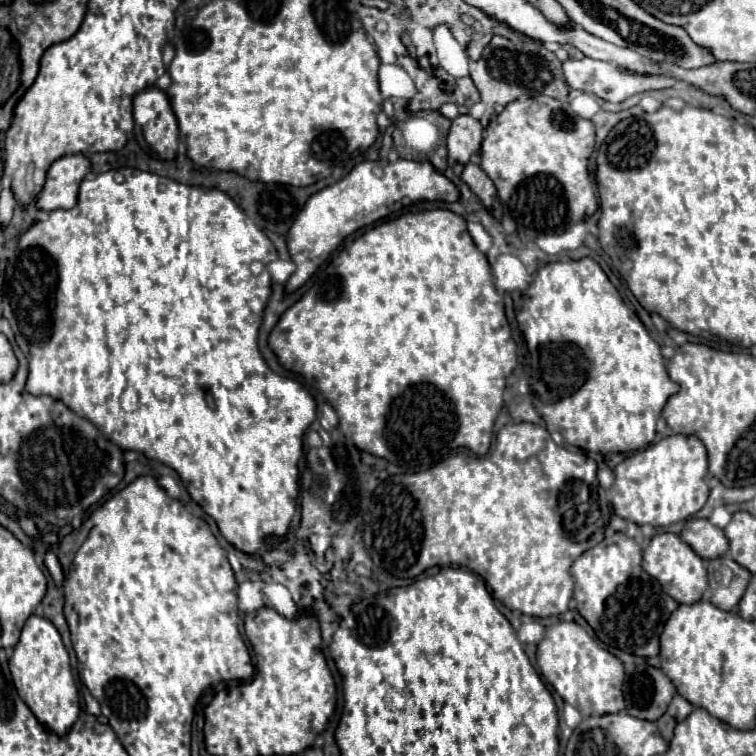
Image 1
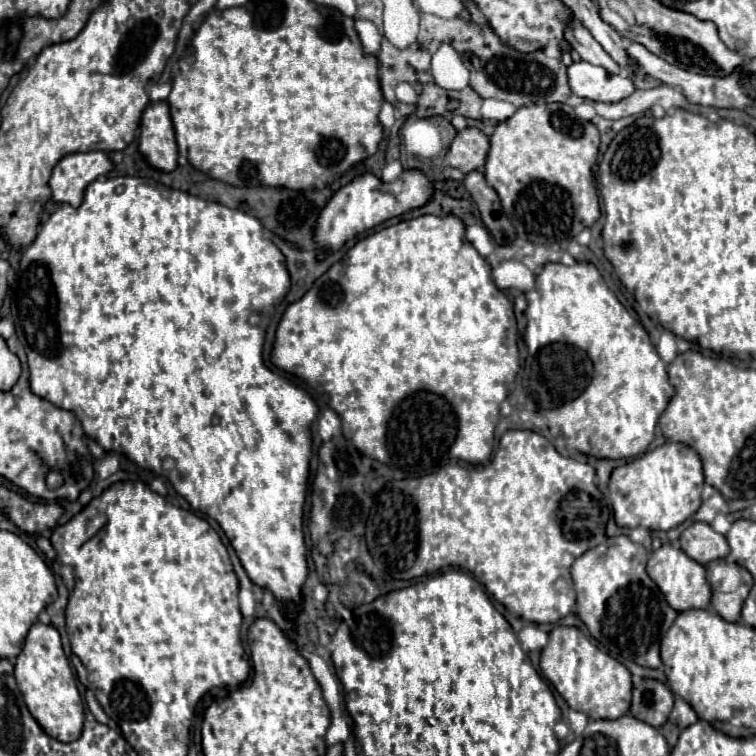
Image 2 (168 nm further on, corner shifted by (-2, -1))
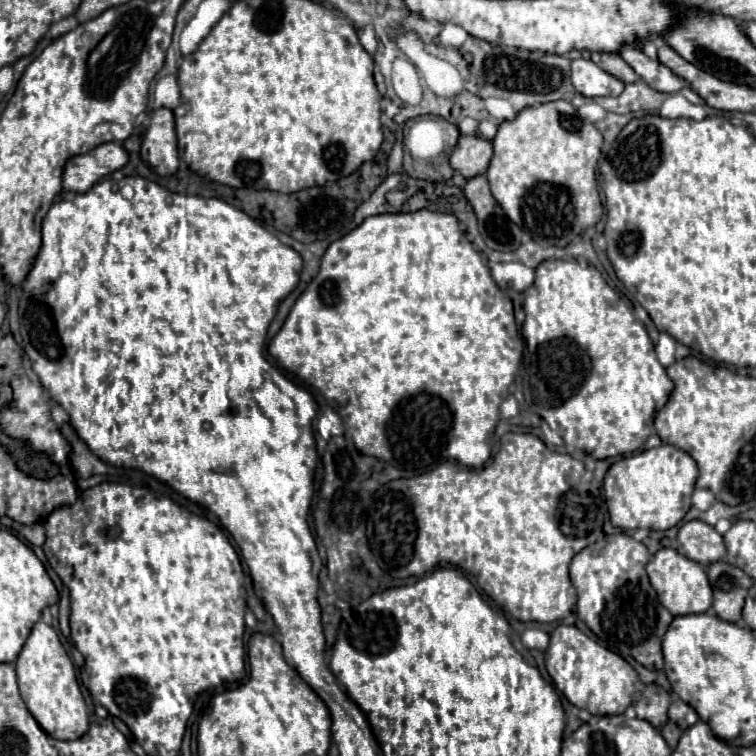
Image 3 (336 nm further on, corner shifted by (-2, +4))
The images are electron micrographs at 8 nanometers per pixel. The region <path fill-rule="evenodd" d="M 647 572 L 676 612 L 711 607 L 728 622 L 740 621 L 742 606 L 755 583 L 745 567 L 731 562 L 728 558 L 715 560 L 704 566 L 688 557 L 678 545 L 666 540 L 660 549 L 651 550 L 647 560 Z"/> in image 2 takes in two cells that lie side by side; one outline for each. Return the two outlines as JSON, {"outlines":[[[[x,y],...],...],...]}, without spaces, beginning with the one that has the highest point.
{"outlines":[[[[664,540],[660,549],[651,550],[647,560],[647,572],[676,612],[710,608],[711,587],[707,580],[707,569],[698,561],[688,557],[678,545]]],[[[728,558],[707,563],[707,580],[711,587],[711,608],[728,622],[739,622],[743,605],[754,586],[752,575]]]]}

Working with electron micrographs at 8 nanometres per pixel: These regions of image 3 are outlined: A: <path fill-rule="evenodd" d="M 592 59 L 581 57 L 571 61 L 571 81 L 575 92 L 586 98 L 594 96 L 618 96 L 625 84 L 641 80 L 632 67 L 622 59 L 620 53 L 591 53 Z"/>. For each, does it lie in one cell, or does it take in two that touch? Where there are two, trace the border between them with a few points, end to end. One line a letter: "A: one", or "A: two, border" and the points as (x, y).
A: two, border (591, 61), (594, 61), (603, 69), (613, 74), (624, 84)

